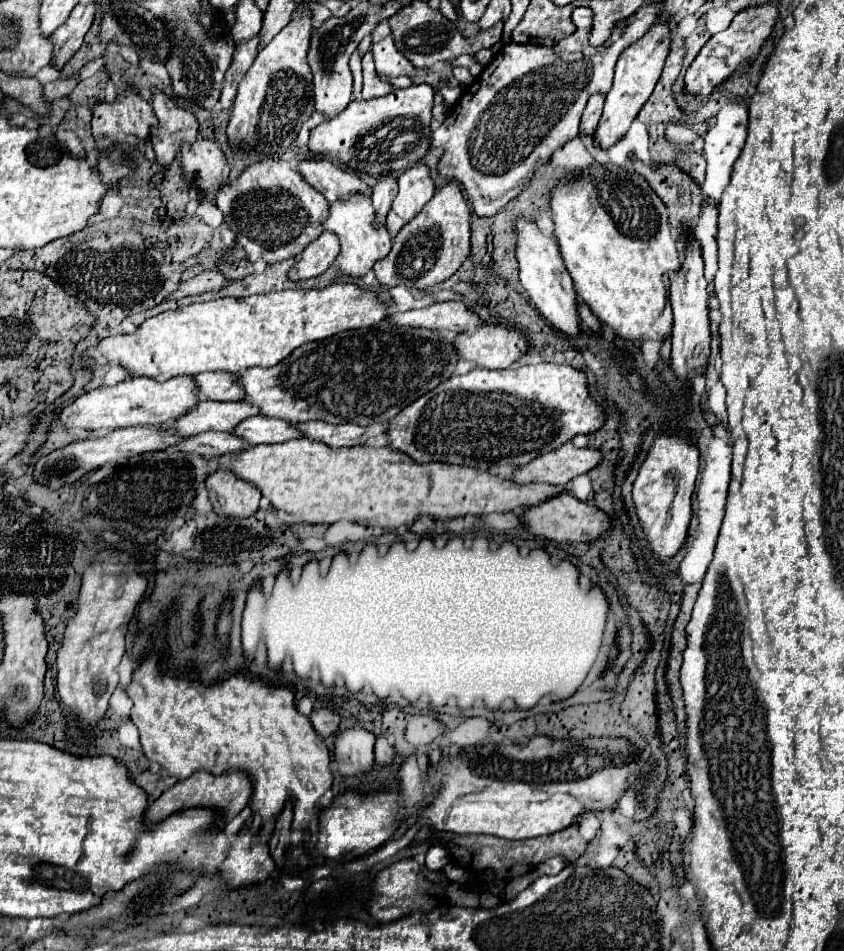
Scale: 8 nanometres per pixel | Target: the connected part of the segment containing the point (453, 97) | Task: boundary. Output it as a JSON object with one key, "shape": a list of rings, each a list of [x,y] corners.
{"shape":[[[446,83],[440,85],[440,95],[444,97],[444,101],[446,101],[448,105],[454,105],[454,103],[460,99],[458,93],[462,93],[462,89],[458,89],[458,87],[448,87]]]}

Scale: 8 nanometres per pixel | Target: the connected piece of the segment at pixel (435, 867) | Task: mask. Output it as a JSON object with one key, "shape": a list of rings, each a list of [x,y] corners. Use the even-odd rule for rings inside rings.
{"shape":[[[430,845],[428,853],[426,853],[426,867],[430,871],[442,871],[442,867],[446,863],[450,863],[450,861],[452,861],[452,855],[450,855],[450,851],[446,847]]]}

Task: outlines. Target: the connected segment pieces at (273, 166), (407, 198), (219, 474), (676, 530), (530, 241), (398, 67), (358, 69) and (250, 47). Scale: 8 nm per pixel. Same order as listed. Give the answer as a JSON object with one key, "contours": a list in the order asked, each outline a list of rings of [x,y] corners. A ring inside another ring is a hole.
{"contours":[[[[272,157],[252,163],[236,181],[222,185],[216,203],[228,227],[236,233],[238,243],[246,249],[248,261],[262,259],[266,263],[276,263],[300,255],[306,245],[324,231],[322,221],[328,217],[328,201],[324,195],[308,185],[302,173],[290,167],[288,161]]],[[[422,163],[412,165],[404,173],[400,173],[398,185],[400,185],[400,191],[386,217],[386,225],[392,237],[432,199],[436,189],[430,177],[430,167]]],[[[218,469],[206,479],[208,497],[218,515],[250,517],[260,503],[260,489],[248,481],[242,481],[236,473]]],[[[660,433],[640,467],[638,479],[634,483],[634,503],[638,509],[638,519],[650,541],[652,551],[660,561],[668,561],[678,553],[686,541],[688,523],[692,519],[692,493],[698,477],[698,449],[690,445],[686,435]]],[[[518,217],[514,221],[514,231],[516,231],[516,259],[518,259],[518,273],[520,273],[520,283],[526,289],[530,301],[536,305],[540,315],[548,319],[556,329],[564,331],[566,335],[578,335],[580,331],[580,319],[578,319],[578,309],[576,309],[576,291],[572,277],[568,275],[564,261],[560,257],[558,243],[552,237],[546,237],[534,223],[532,219]]],[[[384,37],[378,43],[372,43],[372,53],[374,53],[374,61],[376,61],[376,71],[388,77],[398,77],[398,75],[406,75],[416,71],[402,53],[398,53],[398,49],[394,47],[392,37]]],[[[356,49],[350,59],[350,69],[354,75],[354,91],[362,89],[362,53]]],[[[254,35],[252,39],[236,43],[236,51],[234,51],[230,69],[226,71],[226,77],[224,77],[224,89],[222,89],[222,97],[220,97],[222,109],[232,107],[232,99],[236,97],[238,83],[258,55],[258,43],[260,43],[260,35]]]]}

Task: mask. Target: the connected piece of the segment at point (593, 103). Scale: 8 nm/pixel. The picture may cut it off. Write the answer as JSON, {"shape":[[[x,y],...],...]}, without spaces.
{"shape":[[[594,93],[594,95],[590,95],[588,105],[586,105],[586,109],[584,109],[580,129],[584,129],[584,131],[590,133],[590,135],[596,131],[596,125],[598,125],[598,121],[600,121],[602,107],[604,107],[604,99],[606,99],[604,93]]]}

